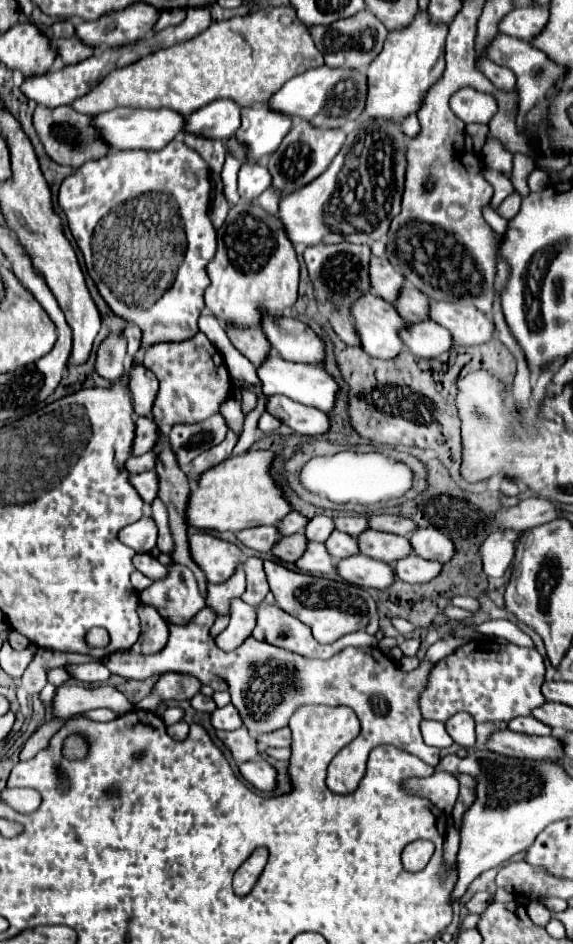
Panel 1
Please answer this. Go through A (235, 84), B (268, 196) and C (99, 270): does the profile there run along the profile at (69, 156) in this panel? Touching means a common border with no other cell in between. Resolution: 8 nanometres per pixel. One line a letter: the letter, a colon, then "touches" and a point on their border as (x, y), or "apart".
A: touches (80, 112)
B: apart
C: touches (94, 159)

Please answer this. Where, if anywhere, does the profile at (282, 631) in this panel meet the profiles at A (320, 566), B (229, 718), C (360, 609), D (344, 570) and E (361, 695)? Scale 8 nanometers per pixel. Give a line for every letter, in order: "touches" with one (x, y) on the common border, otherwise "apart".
A: apart
B: apart
C: touches (310, 627)
D: apart
E: touches (305, 656)

